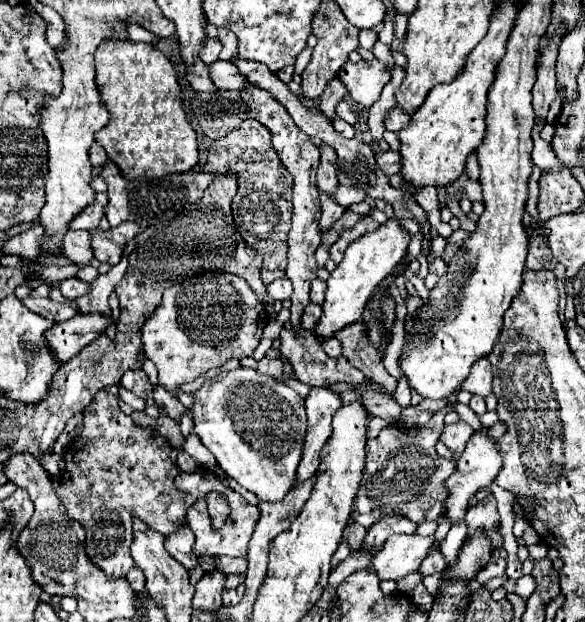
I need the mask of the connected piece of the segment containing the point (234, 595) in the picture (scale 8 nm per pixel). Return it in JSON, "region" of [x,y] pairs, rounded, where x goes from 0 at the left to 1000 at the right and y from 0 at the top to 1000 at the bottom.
{"region":[[[409,939],[409,942],[398,945],[398,949],[381,949],[381,971],[385,971],[385,974],[409,971],[412,961],[415,961],[415,952],[419,952],[419,942],[415,942],[415,939]]]}

